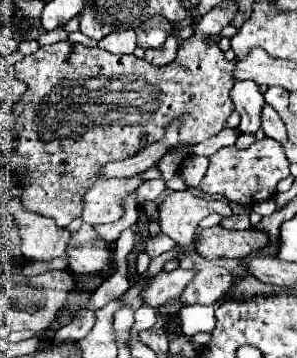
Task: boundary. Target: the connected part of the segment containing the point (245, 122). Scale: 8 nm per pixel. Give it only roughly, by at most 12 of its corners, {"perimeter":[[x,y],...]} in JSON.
{"perimeter":[[254,81],[230,91],[240,131],[256,133],[264,95]]}

